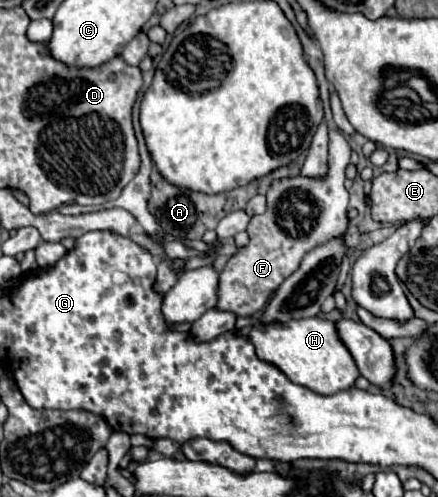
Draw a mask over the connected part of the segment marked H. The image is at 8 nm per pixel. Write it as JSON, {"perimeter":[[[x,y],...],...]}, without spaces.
{"perimeter":[[[309,317],[309,319],[291,319],[289,323],[269,323],[263,327],[261,321],[255,321],[249,331],[249,341],[257,349],[257,357],[265,363],[273,363],[281,369],[289,381],[309,387],[321,395],[333,395],[343,389],[353,387],[359,377],[359,369],[341,343],[337,329],[331,321]]]}

